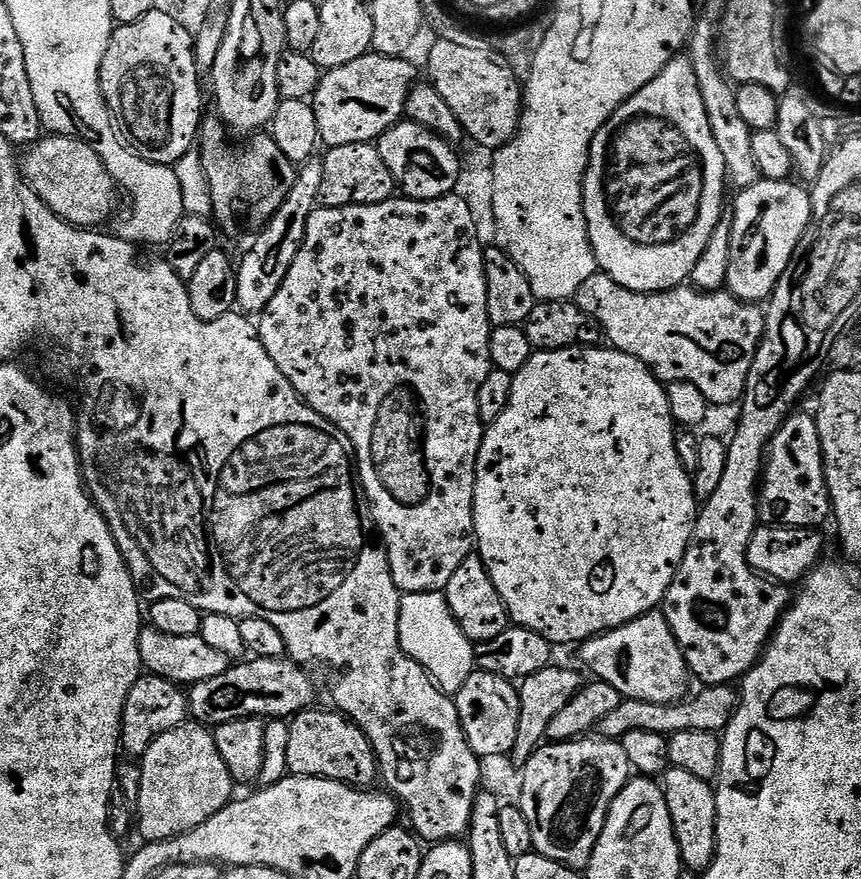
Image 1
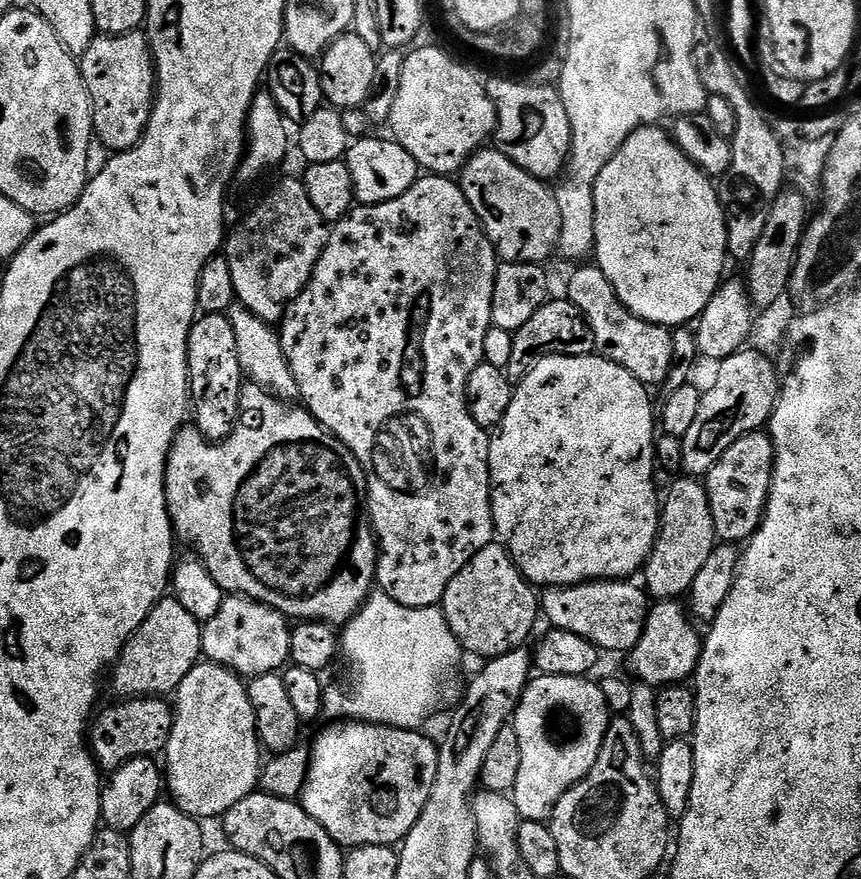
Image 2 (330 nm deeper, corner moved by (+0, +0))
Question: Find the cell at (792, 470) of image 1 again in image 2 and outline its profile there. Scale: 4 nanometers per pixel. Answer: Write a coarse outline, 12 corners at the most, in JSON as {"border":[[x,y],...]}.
{"border":[[751,432],[708,471],[716,535],[760,527],[776,451]]}

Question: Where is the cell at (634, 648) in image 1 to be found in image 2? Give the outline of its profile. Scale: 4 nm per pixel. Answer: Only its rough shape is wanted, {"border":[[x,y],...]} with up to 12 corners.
{"border":[[639,583],[550,588],[542,616],[601,653],[632,651],[650,597]]}

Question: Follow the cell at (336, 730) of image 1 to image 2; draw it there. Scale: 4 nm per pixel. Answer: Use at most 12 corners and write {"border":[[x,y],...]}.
{"border":[[332,722],[302,803],[341,849],[399,845],[437,741]]}

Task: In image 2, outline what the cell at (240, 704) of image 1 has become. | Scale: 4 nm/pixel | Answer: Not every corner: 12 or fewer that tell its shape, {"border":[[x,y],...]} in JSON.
{"border":[[128,698],[90,728],[108,774],[163,753],[174,712],[167,699]]}

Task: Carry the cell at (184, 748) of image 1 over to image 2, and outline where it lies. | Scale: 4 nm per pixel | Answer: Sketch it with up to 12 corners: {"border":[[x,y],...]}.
{"border":[[201,662],[162,753],[171,803],[223,817],[262,780],[247,683]]}

